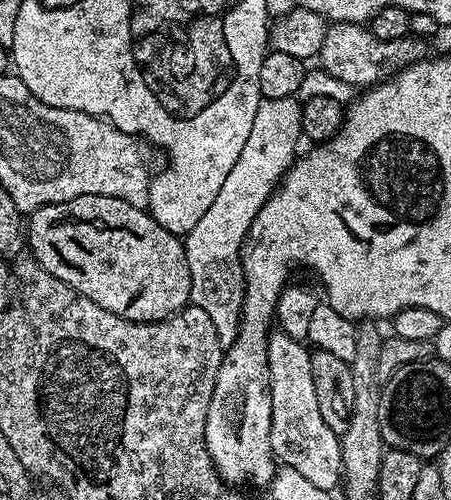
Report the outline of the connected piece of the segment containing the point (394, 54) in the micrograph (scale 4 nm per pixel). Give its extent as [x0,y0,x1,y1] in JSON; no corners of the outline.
[323,21,430,87]

